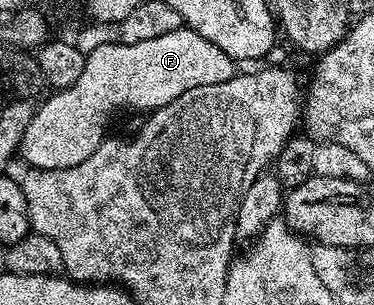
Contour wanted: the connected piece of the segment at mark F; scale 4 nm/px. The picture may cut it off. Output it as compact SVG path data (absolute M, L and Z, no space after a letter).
M188 28L167 32L167 36L158 36L155 40L143 40L143 44L123 44L120 40L103 44L103 48L95 48L95 52L85 56L83 76L79 76L75 84L50 93L40 103L42 106L34 109L31 124L27 124L27 132L21 141L20 157L25 157L26 167L35 170L71 168L75 164L83 164L83 160L87 160L87 156L91 156L95 148L105 141L105 129L120 110L152 112L171 104L171 100L183 96L183 92L191 88L199 88L203 84L223 84L223 80L231 80L234 73L233 58L227 56L223 48L215 48L215 44L203 40L203 36Z

